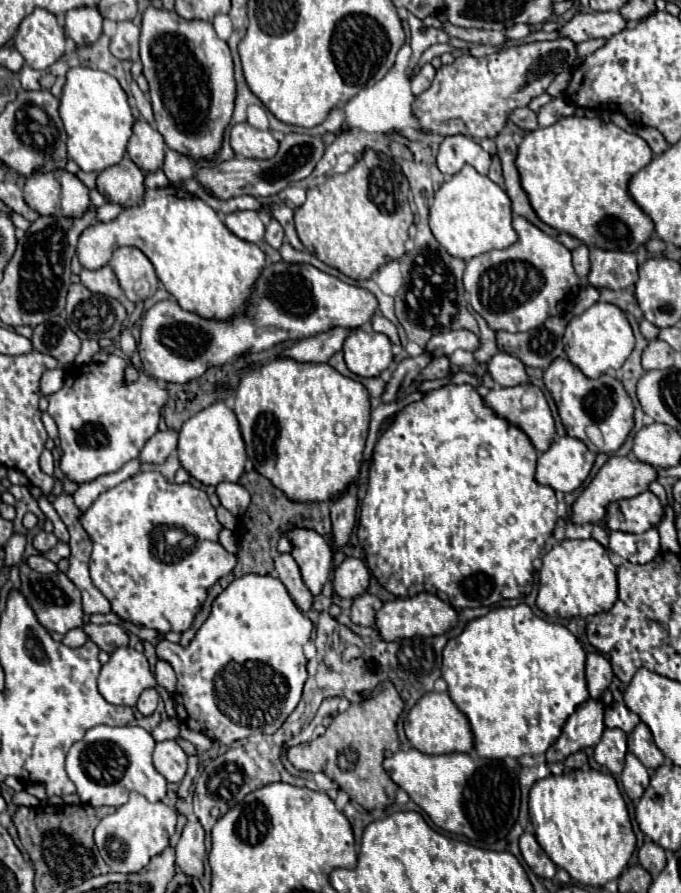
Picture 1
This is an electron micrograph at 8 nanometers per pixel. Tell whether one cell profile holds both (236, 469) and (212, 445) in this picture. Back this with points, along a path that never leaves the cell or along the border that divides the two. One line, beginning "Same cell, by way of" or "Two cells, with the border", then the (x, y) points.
Same cell, by way of (228, 453)

